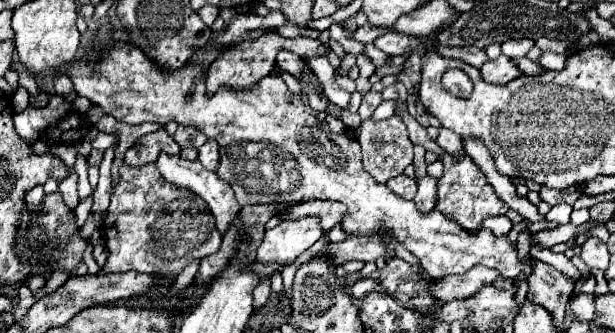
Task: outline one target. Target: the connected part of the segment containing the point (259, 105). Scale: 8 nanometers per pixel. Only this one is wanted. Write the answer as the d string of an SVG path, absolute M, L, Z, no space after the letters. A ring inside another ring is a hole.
M113 41L109 53L103 53L99 63L95 63L93 53L89 55L91 65L79 61L79 65L69 65L65 69L75 83L77 95L87 97L107 115L129 125L145 121L165 125L167 121L177 121L181 125L195 125L201 133L213 137L219 143L221 153L217 173L229 181L241 207L333 199L347 205L347 217L341 227L349 235L395 235L421 261L421 267L431 279L465 273L477 263L495 267L509 279L515 279L523 269L525 275L529 275L529 261L519 261L515 247L507 243L505 237L495 237L489 229L467 233L437 209L423 215L413 201L405 201L391 193L387 185L377 183L363 169L355 133L351 129L345 133L331 133L325 121L317 125L313 109L301 103L281 77L267 75L251 89L231 89L223 85L223 89L219 87L219 91L209 97L205 69L199 63L187 61L183 69L169 71L151 61L139 47L119 41Z

